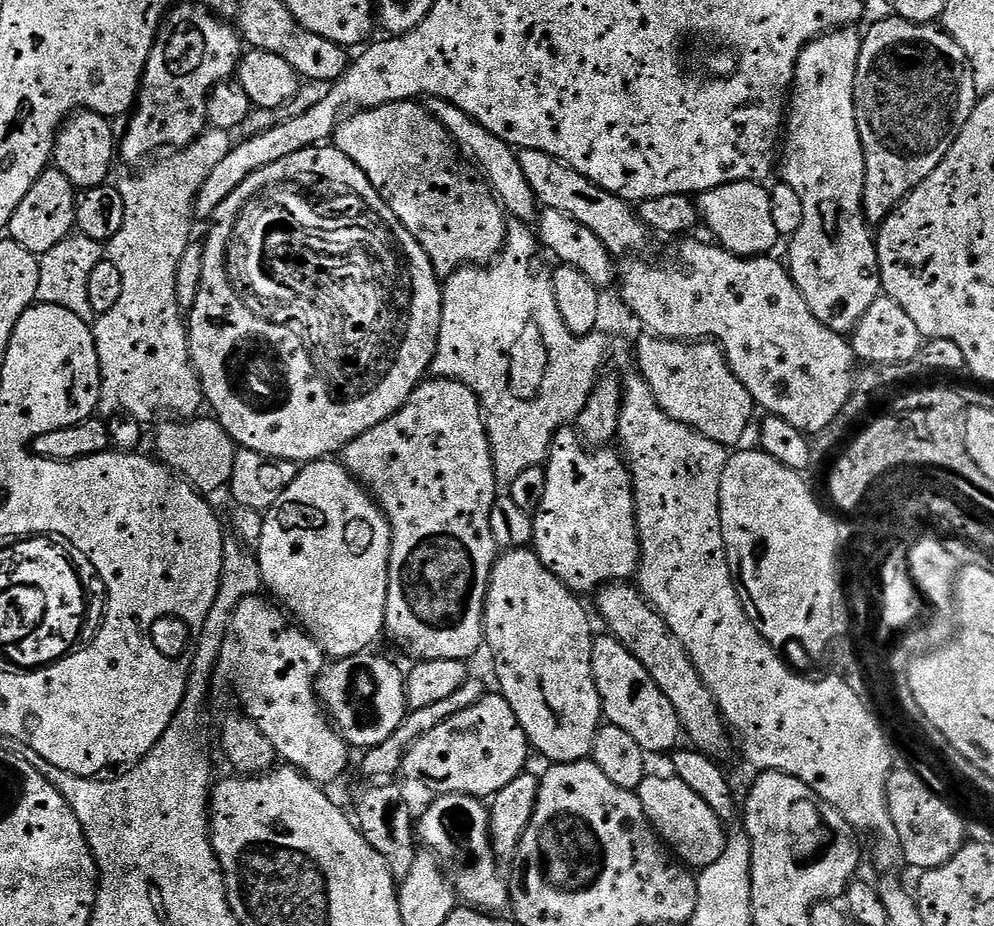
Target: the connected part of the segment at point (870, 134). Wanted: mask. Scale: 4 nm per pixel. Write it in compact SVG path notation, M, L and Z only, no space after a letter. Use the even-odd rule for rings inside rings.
M893 18L894 20L877 19L872 29L863 33L860 41L860 53L858 54L858 70L854 74L854 106L856 107L856 121L858 122L858 134L862 142L864 151L864 219L869 225L879 226L884 223L888 215L895 210L909 194L916 189L934 170L938 170L938 162L946 158L950 146L954 146L954 138L966 126L970 114L976 109L978 93L972 67L968 64L968 59L964 53L964 45L959 39L956 40L947 31L939 32L938 27L929 24L916 24L913 21Z

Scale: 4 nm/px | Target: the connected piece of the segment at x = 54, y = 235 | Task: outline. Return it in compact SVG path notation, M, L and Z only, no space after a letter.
M55 166L49 167L47 172L40 175L38 182L30 186L30 194L18 202L18 210L14 210L8 223L7 235L18 242L18 246L26 246L26 250L38 258L43 256L46 250L58 246L58 242L73 235L76 228L77 195L77 189L72 187L70 178L66 178L66 174L62 174Z

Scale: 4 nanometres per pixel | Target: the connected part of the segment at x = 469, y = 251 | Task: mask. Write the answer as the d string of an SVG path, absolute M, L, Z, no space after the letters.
M402 100L353 111L341 119L334 133L334 145L370 178L374 190L378 190L402 226L406 226L422 250L426 250L437 276L447 278L462 267L483 266L495 260L504 249L509 217L496 199L491 184L475 163L460 157L457 141L423 103Z

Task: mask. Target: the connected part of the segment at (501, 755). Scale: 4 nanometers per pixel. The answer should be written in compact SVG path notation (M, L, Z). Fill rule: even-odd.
M486 694L474 702L474 706L446 718L446 722L438 722L434 730L415 740L404 756L402 772L414 783L425 784L432 794L491 798L498 790L502 790L502 786L514 782L514 778L518 778L529 767L528 752L530 753L528 739L510 702L506 702L506 698L499 694Z

